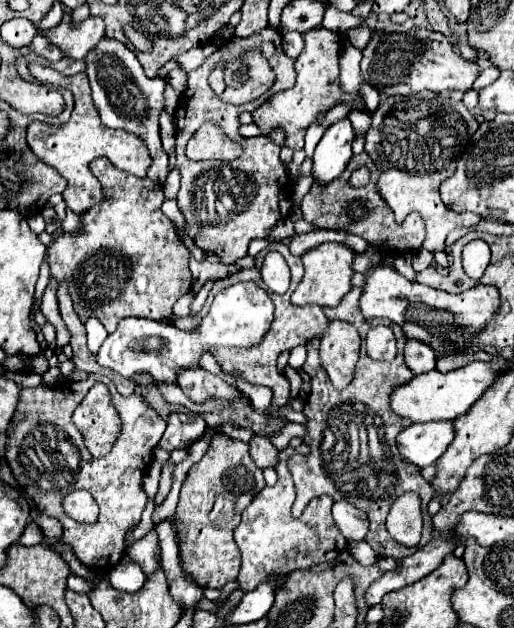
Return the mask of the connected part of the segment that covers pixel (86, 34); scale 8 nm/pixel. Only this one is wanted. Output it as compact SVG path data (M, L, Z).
M90 16L82 24L58 24L52 30L46 30L42 34L48 34L48 38L64 50L68 58L84 60L90 50L96 48L96 44L104 38L104 22L100 18Z

